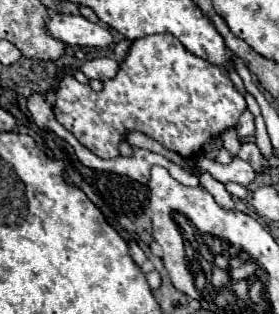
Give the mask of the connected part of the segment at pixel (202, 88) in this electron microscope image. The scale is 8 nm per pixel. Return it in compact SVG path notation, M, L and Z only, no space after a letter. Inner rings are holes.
M161 33L161 35L147 35L133 41L133 47L127 55L127 59L121 63L117 77L103 83L103 91L95 93L89 85L81 85L75 77L63 77L57 87L57 105L55 105L55 117L57 121L67 127L81 145L85 145L89 151L103 159L111 159L119 155L119 143L125 139L129 131L141 131L155 141L159 141L163 147L189 157L199 155L205 141L211 135L221 135L225 129L237 125L241 113L247 109L243 95L235 89L227 73L211 65L195 55L191 55L173 35Z

